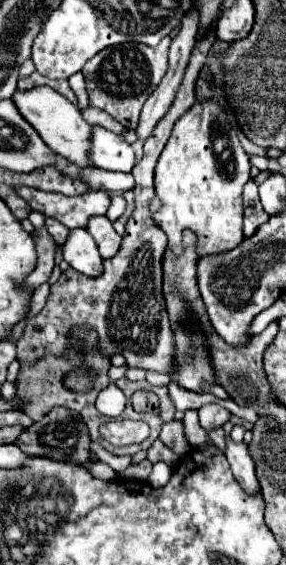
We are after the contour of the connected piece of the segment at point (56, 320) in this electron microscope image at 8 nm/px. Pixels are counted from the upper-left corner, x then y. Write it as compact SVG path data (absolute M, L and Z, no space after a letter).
M207 33L199 45L195 45L191 53L191 61L187 65L181 89L167 111L167 115L157 123L153 135L145 141L143 147L143 159L135 163L135 169L131 171L135 177L135 211L129 217L125 225L123 245L119 253L111 259L103 261L103 273L99 277L87 277L75 269L63 271L59 281L51 285L51 295L41 309L39 315L27 321L23 339L17 341L17 361L33 363L45 353L59 353L67 349L67 333L77 323L89 323L97 327L99 333L99 347L105 355L121 353L127 359L129 367L141 367L147 371L157 373L175 373L175 341L173 331L169 325L163 293L161 293L161 259L163 251L167 247L167 235L155 225L153 213L149 209L151 199L155 197L155 185L153 185L153 171L155 163L171 135L173 123L195 103L195 81L199 77L199 71L205 63L207 51L211 49L215 41L215 33Z

